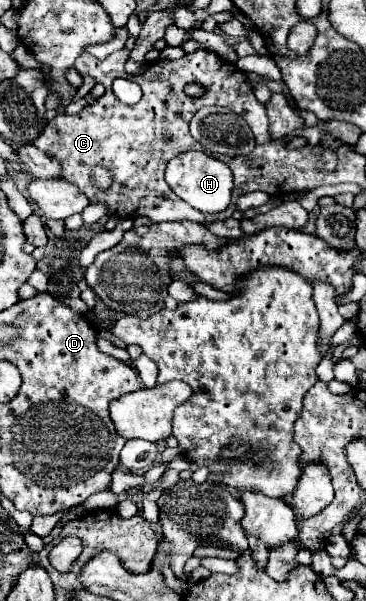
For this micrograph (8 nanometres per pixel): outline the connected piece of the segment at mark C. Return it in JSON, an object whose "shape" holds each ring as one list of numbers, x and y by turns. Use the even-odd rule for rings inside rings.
{"shape":[[195,51,195,53,187,53,185,57,177,59,177,61,155,61,155,63,147,63,147,71,139,77,131,77,135,83,139,83,139,87,143,89,143,97,137,105,125,105,121,103,111,89,111,95,103,95,97,103,85,107,81,113,77,115,63,115,59,113,55,119,51,119,43,131,43,135,35,141,35,145,39,149,43,149,49,155,55,155,55,159,61,161,63,167,63,179,69,183,75,183,87,197,91,203,99,203,103,201,109,207,109,215,111,217,149,217,155,223,161,221,179,221,179,219,191,219,197,223,205,223,205,221,219,221,227,217,227,211,217,213,217,215,205,215,201,211,195,211,193,207,189,207,187,203,183,203,183,199,179,199,171,187,167,185,163,173,167,163,177,157,183,151,205,151,201,143,195,143,195,139,191,139,189,135,189,121,193,119,193,115,205,107,205,105,223,105,233,109,235,113,239,113,241,117,245,117,247,125,251,125,253,133,255,133,255,143,257,145,265,145,265,143,273,143,271,133,269,133,269,123,267,123,267,113,265,113,265,105,259,103,253,95,253,87,251,83,247,83,247,77,243,71,239,71,233,63,219,59,215,53,211,51],[189,81,199,81,201,85,205,85,207,93,199,99,191,99,185,95,183,87],[163,135,171,135,171,141,165,141],[93,165,105,165,111,169,113,173,113,185,109,191,101,191,97,189,91,179,91,167]]}

